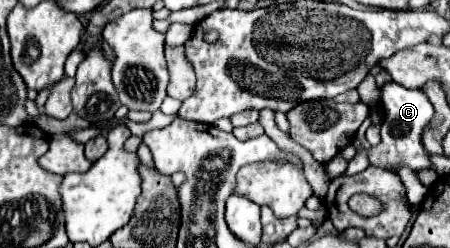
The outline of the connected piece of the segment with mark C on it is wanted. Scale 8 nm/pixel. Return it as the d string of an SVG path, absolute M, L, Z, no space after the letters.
M390 81L390 83L382 85L382 105L386 109L386 119L380 125L382 141L380 141L380 145L376 145L376 147L372 147L368 151L370 165L388 169L392 173L398 173L398 169L402 165L410 167L410 169L432 167L428 155L426 155L426 151L424 151L424 147L420 143L422 131L424 131L424 127L430 123L430 119L434 115L432 103L424 95L424 91L420 91L420 89L412 91L412 89L406 89L406 87L398 85L398 83L394 83L394 81Z

